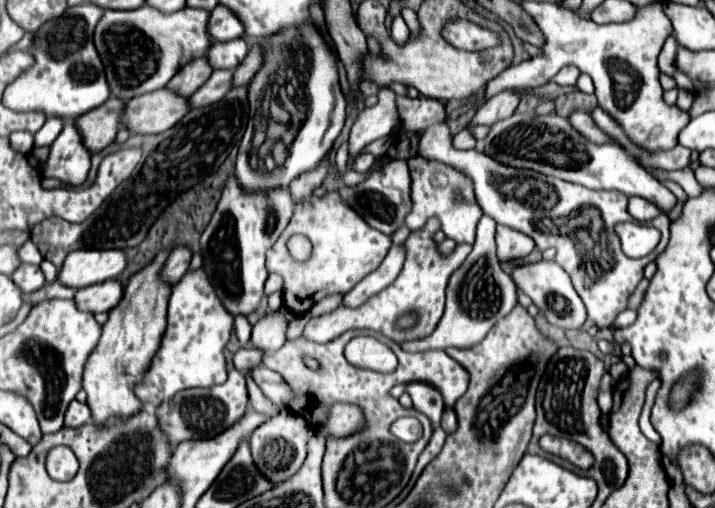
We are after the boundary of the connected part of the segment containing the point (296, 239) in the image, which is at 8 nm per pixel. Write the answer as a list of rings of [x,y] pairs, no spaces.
[[[294,235],[294,237],[288,239],[288,251],[290,251],[292,259],[296,259],[296,261],[306,261],[312,253],[310,249],[312,249],[312,243],[308,243],[306,237]]]

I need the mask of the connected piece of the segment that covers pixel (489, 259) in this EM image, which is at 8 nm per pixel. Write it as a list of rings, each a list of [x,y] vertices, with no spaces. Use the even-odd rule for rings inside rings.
[[[482,215],[476,231],[476,241],[472,247],[470,257],[462,263],[462,267],[450,277],[448,291],[446,291],[446,311],[434,329],[432,335],[420,339],[420,341],[408,341],[402,345],[404,351],[408,353],[422,353],[422,351],[432,351],[432,349],[472,349],[478,345],[486,333],[506,317],[518,303],[518,293],[516,285],[510,279],[508,273],[500,267],[500,261],[496,257],[496,243],[494,243],[494,229],[496,223],[492,217]]]

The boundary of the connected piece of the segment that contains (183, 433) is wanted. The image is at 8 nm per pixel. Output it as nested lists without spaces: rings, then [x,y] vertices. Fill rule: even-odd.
[[[232,369],[228,371],[228,381],[222,385],[210,389],[184,389],[176,393],[172,399],[156,407],[156,417],[160,421],[160,429],[166,441],[170,441],[170,445],[176,447],[178,443],[188,439],[212,439],[224,433],[228,427],[232,427],[236,421],[244,417],[246,407],[248,407],[246,379],[240,371]]]

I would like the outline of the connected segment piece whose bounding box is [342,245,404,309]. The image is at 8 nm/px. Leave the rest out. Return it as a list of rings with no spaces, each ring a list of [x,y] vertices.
[[[392,245],[386,259],[380,263],[380,267],[376,271],[372,271],[370,275],[366,275],[352,291],[348,291],[344,295],[342,305],[350,307],[350,309],[364,305],[364,301],[368,301],[370,297],[380,293],[384,287],[388,287],[398,277],[402,263],[404,263],[404,247]]]

